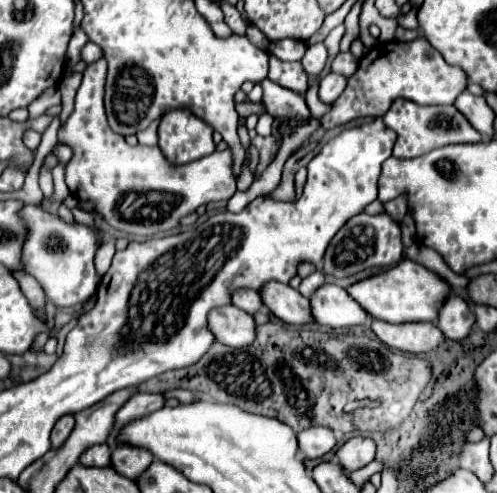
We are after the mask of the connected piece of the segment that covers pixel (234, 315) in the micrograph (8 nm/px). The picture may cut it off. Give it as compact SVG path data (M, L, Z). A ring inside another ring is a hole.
M226 305L224 309L214 309L210 313L210 329L216 341L228 347L248 347L256 339L256 321L250 313Z

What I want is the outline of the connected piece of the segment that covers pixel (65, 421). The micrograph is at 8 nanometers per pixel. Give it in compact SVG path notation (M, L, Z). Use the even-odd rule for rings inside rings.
M64 415L56 421L54 429L52 429L52 447L58 447L60 443L64 443L64 439L70 435L74 427L74 415Z

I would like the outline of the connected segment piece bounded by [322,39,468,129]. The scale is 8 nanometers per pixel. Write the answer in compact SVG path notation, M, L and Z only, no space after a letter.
M426 39L376 43L360 59L356 77L350 77L348 87L338 97L332 111L322 117L322 125L324 129L332 129L360 117L384 115L392 101L398 97L404 97L418 105L452 105L456 97L466 91L466 87L468 75L460 67L448 65Z

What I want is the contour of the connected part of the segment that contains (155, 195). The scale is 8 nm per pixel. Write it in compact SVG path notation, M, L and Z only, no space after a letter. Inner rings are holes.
M98 59L84 71L82 85L76 93L74 113L58 131L60 143L74 149L70 163L66 165L66 185L74 197L94 205L94 215L106 221L112 229L136 235L152 237L162 231L170 231L180 225L180 219L194 213L200 205L210 201L224 201L236 193L236 177L232 171L232 151L220 151L196 161L174 167L166 161L160 147L128 145L124 137L108 127L104 113L104 85L108 63Z

